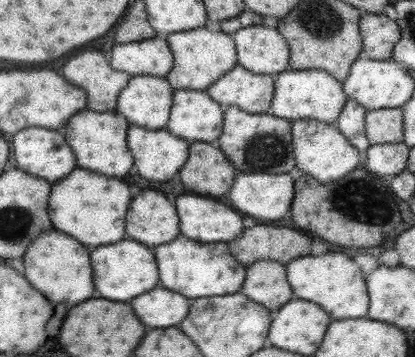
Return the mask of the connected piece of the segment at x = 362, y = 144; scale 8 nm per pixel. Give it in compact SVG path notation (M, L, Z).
M347 98L340 115L335 119L336 129L358 153L367 151L369 143L365 136L365 113L367 109L353 99Z

